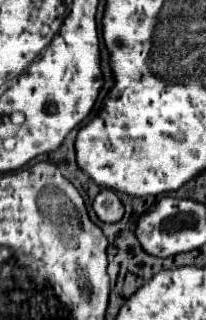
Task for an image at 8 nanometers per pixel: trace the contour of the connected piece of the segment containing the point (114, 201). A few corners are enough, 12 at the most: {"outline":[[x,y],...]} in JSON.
{"outline":[[102,189],[92,203],[104,223],[116,223],[124,205],[112,189]]}

